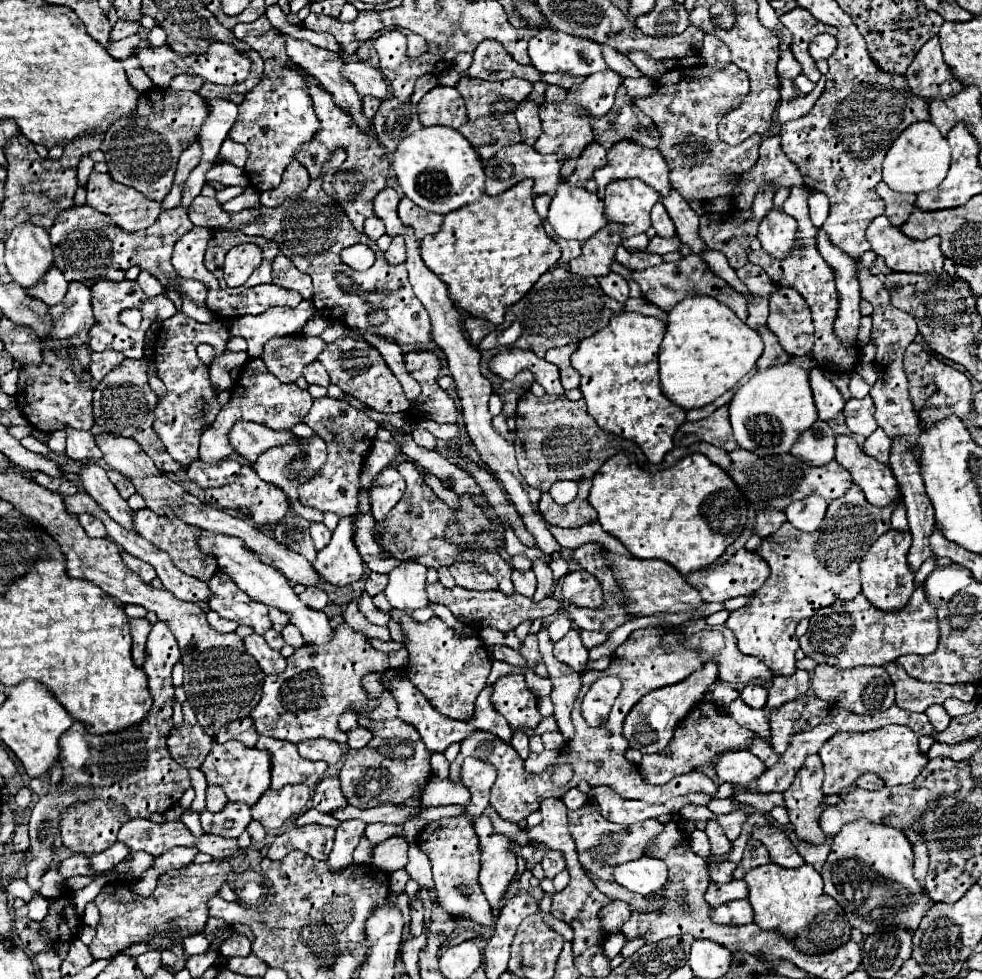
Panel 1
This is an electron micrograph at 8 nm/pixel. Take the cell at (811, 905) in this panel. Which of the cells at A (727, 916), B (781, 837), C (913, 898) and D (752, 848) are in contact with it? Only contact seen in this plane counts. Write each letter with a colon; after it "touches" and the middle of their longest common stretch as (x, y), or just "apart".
A: touches (752, 909)
B: touches (784, 867)
C: touches (834, 900)
D: touches (755, 867)

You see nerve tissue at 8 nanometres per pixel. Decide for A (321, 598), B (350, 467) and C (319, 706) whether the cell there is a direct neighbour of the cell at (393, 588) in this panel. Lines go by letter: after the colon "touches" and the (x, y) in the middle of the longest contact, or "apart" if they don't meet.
A: apart
B: apart
C: apart

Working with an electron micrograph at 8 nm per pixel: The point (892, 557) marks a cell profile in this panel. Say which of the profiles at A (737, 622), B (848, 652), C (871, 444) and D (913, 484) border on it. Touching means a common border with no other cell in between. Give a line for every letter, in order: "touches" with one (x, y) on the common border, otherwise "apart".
A: touches (864, 555)
B: touches (882, 609)
C: apart
D: touches (907, 552)

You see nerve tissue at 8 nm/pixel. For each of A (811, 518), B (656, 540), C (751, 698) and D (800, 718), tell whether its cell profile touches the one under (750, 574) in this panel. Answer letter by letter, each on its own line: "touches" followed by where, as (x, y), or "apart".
A: apart
B: touches (700, 569)
C: apart
D: apart

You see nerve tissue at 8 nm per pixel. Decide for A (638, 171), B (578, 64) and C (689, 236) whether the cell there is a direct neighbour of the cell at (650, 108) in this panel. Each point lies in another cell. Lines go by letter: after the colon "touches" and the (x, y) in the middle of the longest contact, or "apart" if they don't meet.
A: touches (667, 166)
B: apart
C: touches (679, 194)

